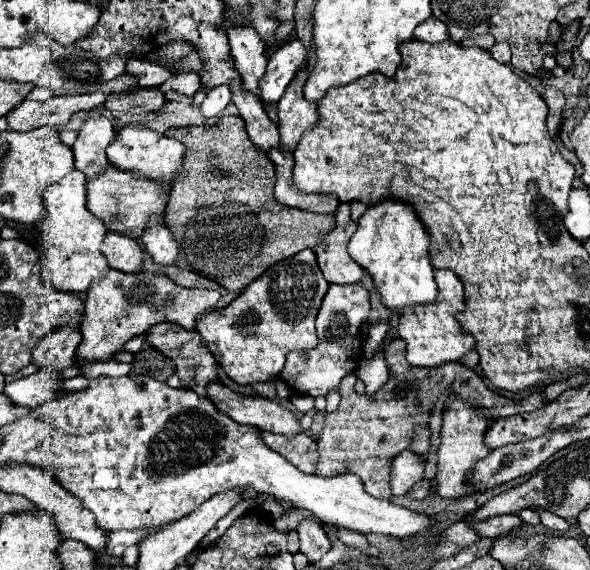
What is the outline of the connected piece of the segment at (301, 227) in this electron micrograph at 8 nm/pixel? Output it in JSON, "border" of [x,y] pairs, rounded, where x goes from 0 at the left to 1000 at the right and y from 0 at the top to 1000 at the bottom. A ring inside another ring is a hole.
{"border":[[[385,200],[375,204],[375,211],[354,225],[286,225],[280,235],[303,246],[317,263],[310,298],[297,312],[293,337],[280,365],[280,396],[293,407],[303,428],[303,470],[317,470],[354,491],[364,491],[388,512],[408,512],[456,467],[483,453],[493,453],[517,435],[534,435],[564,404],[568,379],[531,375],[510,365],[469,358],[469,347],[463,344],[466,291],[453,277],[453,270],[446,263],[436,263],[436,256],[422,246],[408,204]]]}

